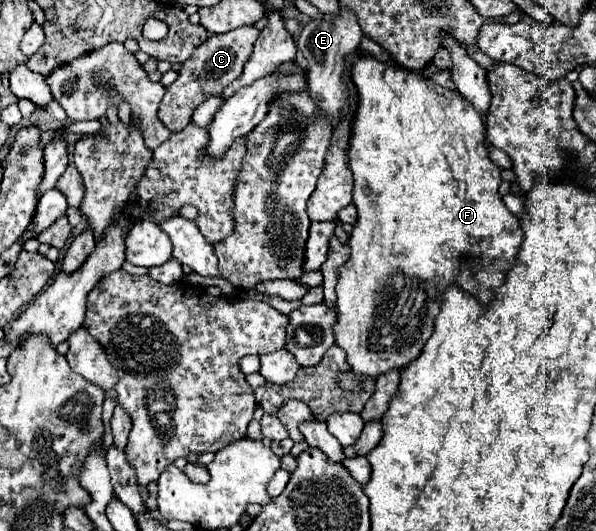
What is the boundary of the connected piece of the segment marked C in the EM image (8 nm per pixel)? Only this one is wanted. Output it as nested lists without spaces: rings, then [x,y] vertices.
[[[240,26],[236,30],[230,30],[226,34],[214,34],[204,44],[200,44],[192,58],[182,64],[182,70],[178,72],[178,80],[166,88],[166,96],[160,102],[160,120],[174,132],[188,126],[190,116],[194,108],[210,94],[220,94],[232,80],[236,80],[242,74],[242,68],[246,60],[252,54],[254,42],[260,36],[260,28],[256,26]]]

